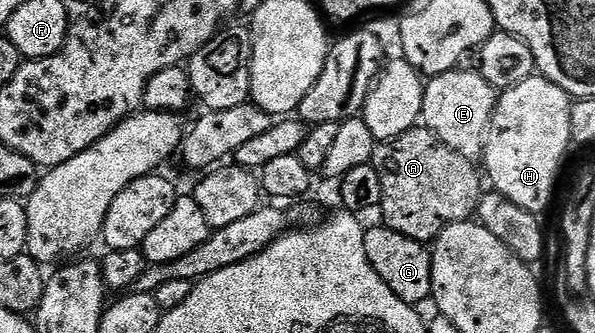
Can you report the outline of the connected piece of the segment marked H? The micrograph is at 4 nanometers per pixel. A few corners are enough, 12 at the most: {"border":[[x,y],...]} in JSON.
{"border":[[540,74],[497,97],[493,191],[545,213],[572,148],[567,92]]}

